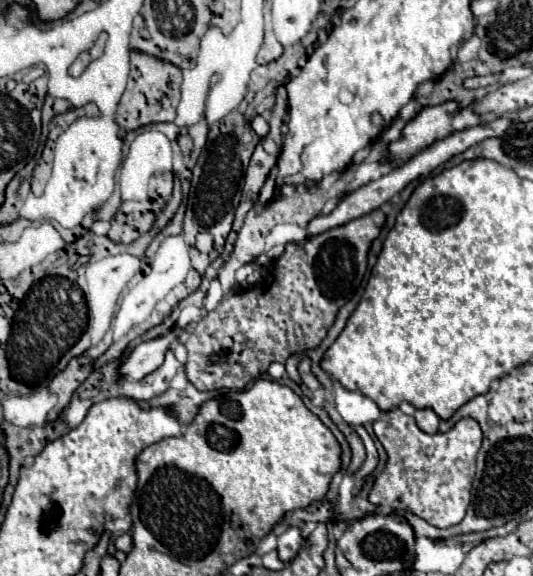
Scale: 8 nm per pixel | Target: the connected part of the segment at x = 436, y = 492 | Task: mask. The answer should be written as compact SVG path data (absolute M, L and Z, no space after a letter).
M392 408L388 412L382 412L380 420L376 420L374 424L374 432L376 432L376 438L382 442L388 454L388 460L384 470L376 476L370 488L368 500L376 506L390 506L396 512L410 510L438 528L448 528L458 524L464 518L466 508L470 504L470 488L476 474L476 454L482 446L480 424L476 424L476 420L472 418L462 418L448 432L426 434L416 426L416 420L412 416L404 414L400 408Z

